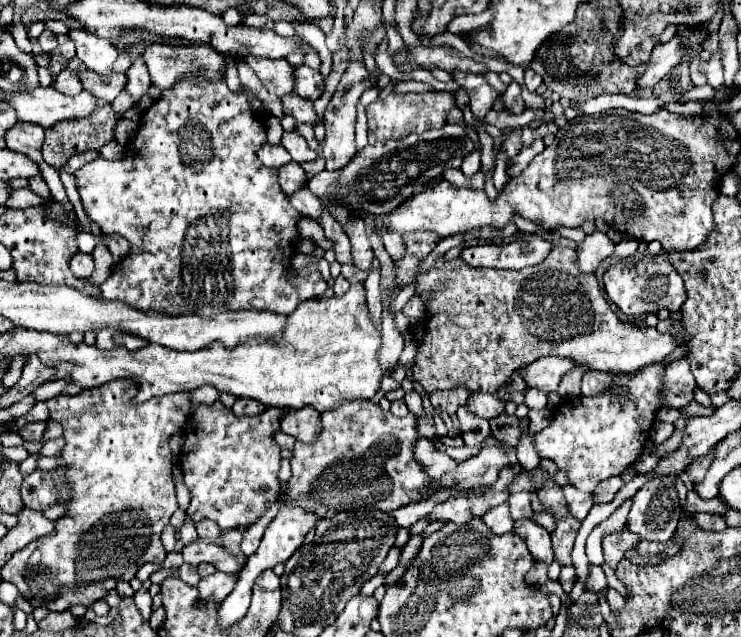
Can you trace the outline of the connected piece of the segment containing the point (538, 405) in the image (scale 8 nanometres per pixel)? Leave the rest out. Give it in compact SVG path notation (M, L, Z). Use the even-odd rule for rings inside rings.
M532 388L525 395L525 404L529 409L541 410L547 407L548 394Z

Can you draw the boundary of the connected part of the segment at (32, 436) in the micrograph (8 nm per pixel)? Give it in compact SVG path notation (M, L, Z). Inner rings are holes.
M9 422L9 424L7 424L7 428L9 428L9 430L15 430L15 432L19 432L23 440L37 442L37 440L41 440L41 438L43 438L43 432L45 432L47 424L45 424L45 422L29 422L29 424L27 424L27 426L23 426L21 430L17 430L15 422Z

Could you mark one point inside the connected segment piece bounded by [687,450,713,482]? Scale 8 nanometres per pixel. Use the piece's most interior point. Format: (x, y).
(697, 470)

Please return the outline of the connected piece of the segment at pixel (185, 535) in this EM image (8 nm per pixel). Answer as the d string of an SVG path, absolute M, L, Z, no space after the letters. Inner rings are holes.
M185 522L185 524L179 528L179 540L181 540L183 544L195 542L195 540L197 540L197 528L195 528L195 524Z

